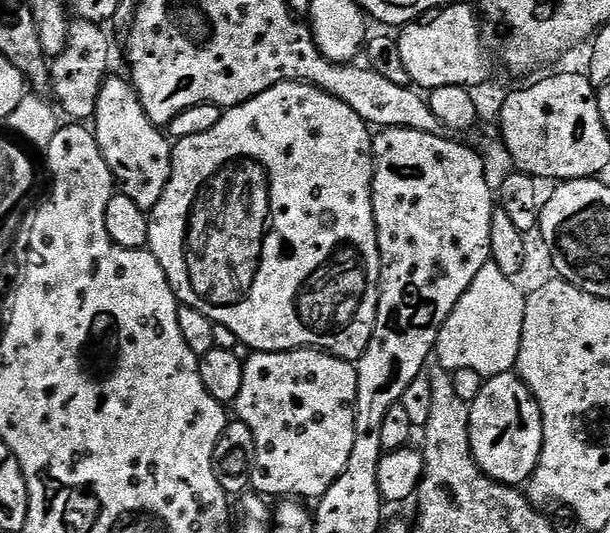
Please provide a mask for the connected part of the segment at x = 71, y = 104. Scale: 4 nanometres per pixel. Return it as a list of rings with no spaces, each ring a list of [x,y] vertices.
[[[75,19],[71,23],[69,40],[64,50],[51,63],[52,92],[62,104],[61,111],[64,114],[66,112],[69,119],[78,122],[93,117],[99,91],[108,76],[106,70],[110,60],[110,38],[101,28],[95,21]]]

